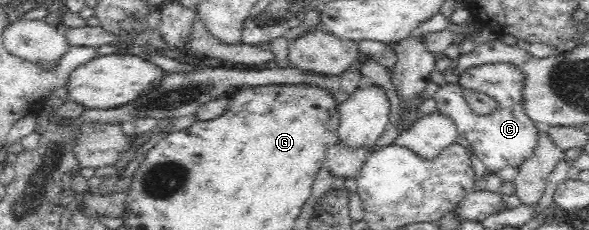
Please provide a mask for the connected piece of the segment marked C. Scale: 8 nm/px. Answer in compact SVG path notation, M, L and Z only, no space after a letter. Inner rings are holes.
M496 61L484 65L480 63L462 71L457 84L440 86L431 80L422 91L421 97L433 97L436 100L438 112L452 119L460 135L466 137L469 144L474 147L478 162L484 163L489 172L496 174L504 167L519 167L538 145L541 127L526 116L523 107L522 90L525 77L524 71L512 62ZM462 89L486 93L498 101L500 109L496 109L492 115L474 115L462 95Z

